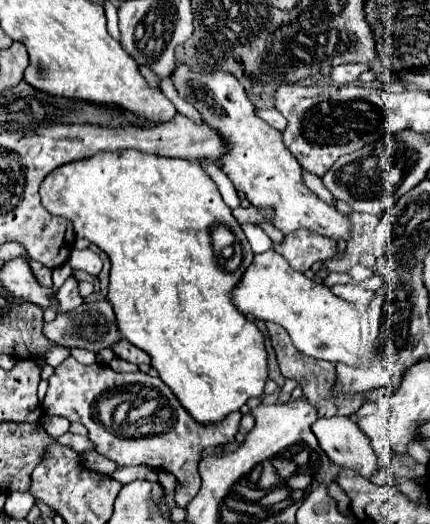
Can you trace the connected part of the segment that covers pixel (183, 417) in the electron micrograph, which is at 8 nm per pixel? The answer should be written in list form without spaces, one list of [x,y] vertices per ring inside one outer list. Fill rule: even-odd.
[[[66,357],[62,365],[56,367],[48,383],[50,387],[42,401],[42,409],[48,415],[62,415],[70,421],[82,423],[90,433],[94,449],[116,465],[148,465],[152,469],[166,469],[174,473],[181,483],[174,497],[180,507],[185,507],[200,489],[198,463],[202,451],[234,441],[242,419],[242,413],[236,411],[220,425],[200,425],[188,415],[160,377],[150,377],[142,371],[116,373],[104,363],[82,365],[72,357]],[[122,403],[126,403],[130,409],[122,419],[114,419],[116,407]],[[124,421],[126,425],[118,425]],[[138,421],[148,421],[148,425],[134,425]]]

